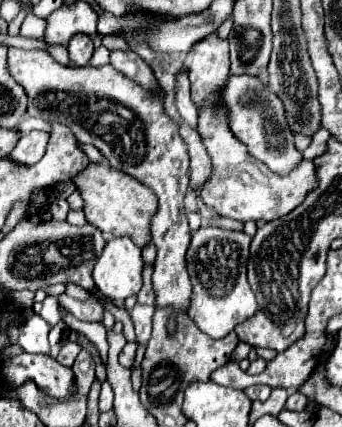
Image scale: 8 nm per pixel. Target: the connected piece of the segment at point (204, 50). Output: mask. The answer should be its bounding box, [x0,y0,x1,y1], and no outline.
[184,33,318,221]

